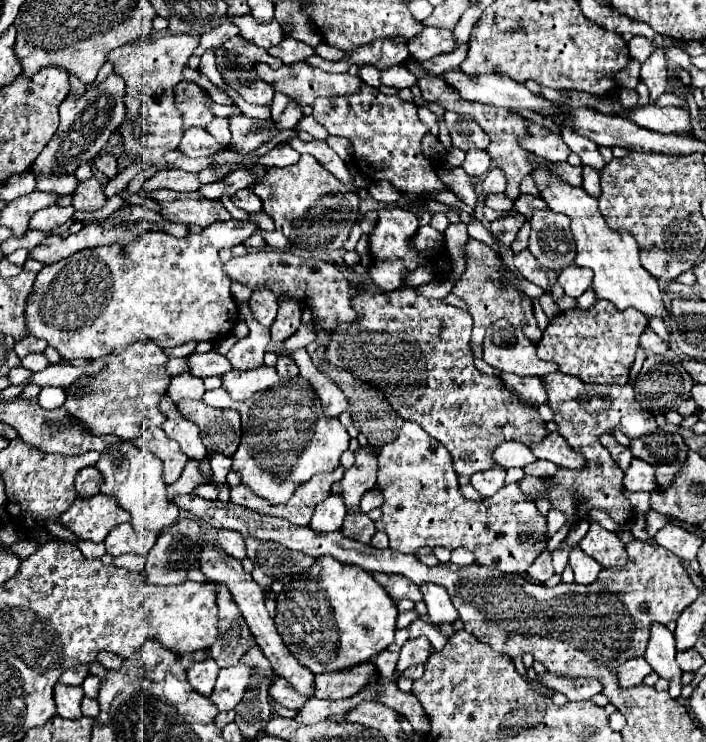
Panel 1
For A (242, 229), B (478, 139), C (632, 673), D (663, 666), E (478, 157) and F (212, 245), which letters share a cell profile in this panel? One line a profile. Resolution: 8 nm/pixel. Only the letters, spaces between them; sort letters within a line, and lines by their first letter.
A F
B
C
D
E

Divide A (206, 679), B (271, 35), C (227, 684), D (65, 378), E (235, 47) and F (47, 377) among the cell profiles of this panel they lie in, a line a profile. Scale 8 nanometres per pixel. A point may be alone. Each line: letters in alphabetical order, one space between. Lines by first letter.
A
B
C
D F
E

